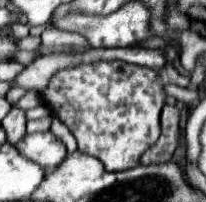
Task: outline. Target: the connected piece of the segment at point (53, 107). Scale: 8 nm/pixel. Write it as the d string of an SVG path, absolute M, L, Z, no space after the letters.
M94 61L56 71L42 95L46 95L46 107L52 115L58 117L76 137L80 153L100 159L108 171L124 171L136 167L140 163L140 155L156 143L160 135L160 111L166 103L166 85L188 87L188 75L178 73L172 65L164 65L160 71L154 71L150 67L138 67L124 61Z

